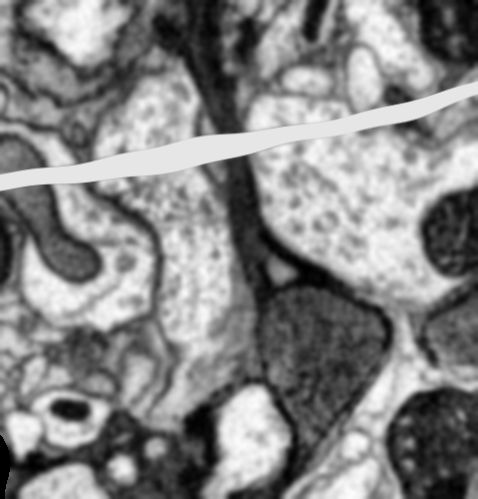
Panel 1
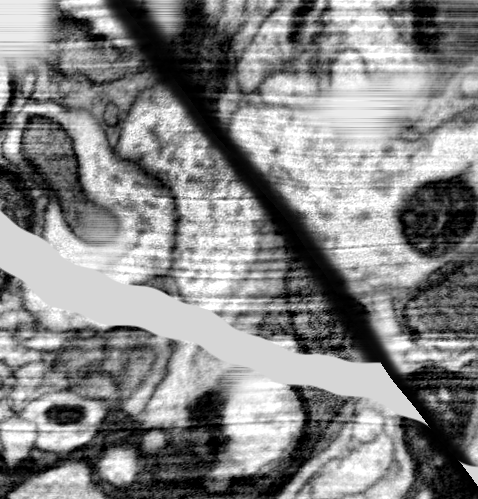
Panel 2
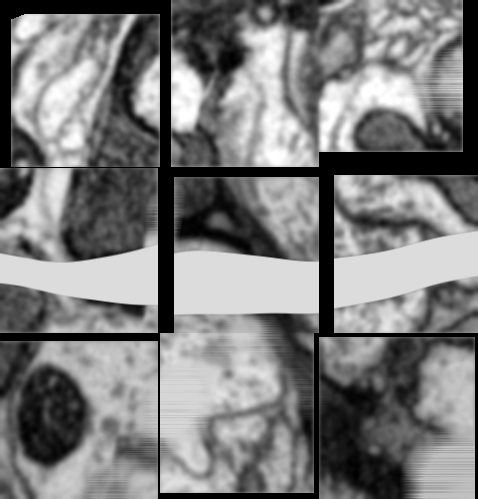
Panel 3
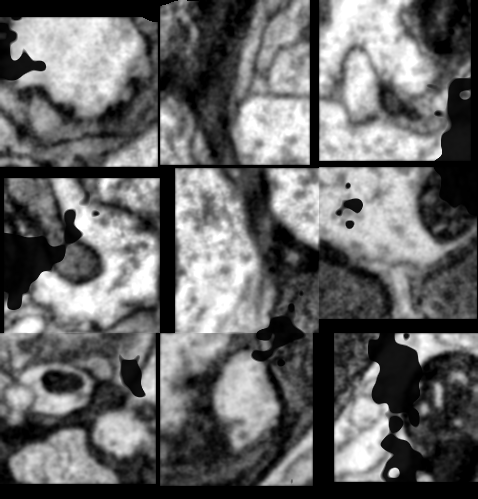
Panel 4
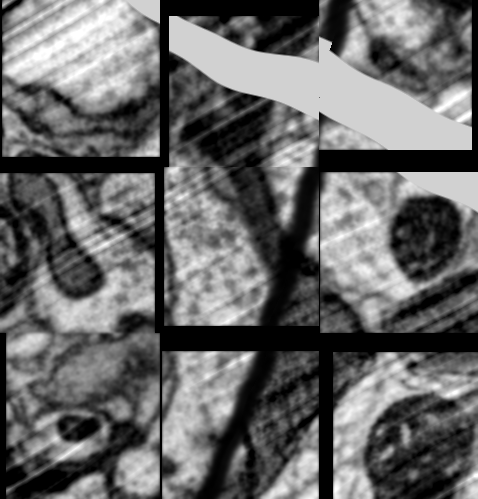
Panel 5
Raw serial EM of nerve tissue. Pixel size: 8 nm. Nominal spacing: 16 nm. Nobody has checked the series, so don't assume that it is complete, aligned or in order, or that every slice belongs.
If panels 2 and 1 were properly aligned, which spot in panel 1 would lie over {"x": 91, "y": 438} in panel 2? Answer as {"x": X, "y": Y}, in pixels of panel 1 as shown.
{"x": 96, "y": 438}

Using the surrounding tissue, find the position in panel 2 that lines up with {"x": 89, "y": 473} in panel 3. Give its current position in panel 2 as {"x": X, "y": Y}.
{"x": 424, "y": 151}

